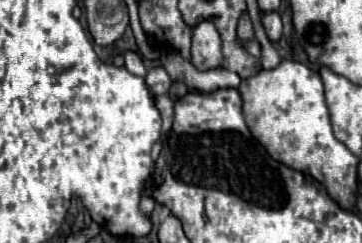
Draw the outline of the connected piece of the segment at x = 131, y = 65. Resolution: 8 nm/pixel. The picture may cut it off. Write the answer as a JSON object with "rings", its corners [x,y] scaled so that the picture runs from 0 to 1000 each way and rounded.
{"rings":[[[348,214],[348,288],[376,305],[376,313],[403,313],[403,280],[392,255],[392,230],[381,230],[381,214]]]}

